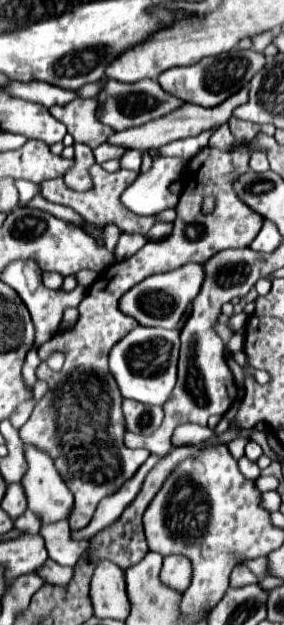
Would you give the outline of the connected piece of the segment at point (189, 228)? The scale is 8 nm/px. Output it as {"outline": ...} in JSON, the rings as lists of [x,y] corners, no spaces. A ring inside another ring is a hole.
{"outline":[[[249,144],[225,152],[207,146],[195,158],[191,158],[187,164],[191,172],[187,172],[189,180],[185,180],[185,192],[179,196],[173,232],[163,240],[149,240],[129,260],[109,266],[93,282],[85,300],[81,302],[77,324],[71,330],[65,330],[61,336],[53,336],[37,350],[39,358],[45,360],[53,350],[63,348],[67,352],[67,360],[59,372],[49,370],[45,362],[39,364],[37,378],[45,380],[49,388],[35,404],[25,426],[19,430],[19,438],[25,444],[37,446],[49,454],[63,482],[73,492],[75,504],[69,514],[71,530],[85,528],[91,522],[99,500],[115,494],[149,456],[149,450],[131,450],[123,442],[123,396],[107,366],[109,350],[135,326],[139,326],[137,320],[125,316],[119,310],[119,298],[147,276],[175,270],[187,262],[203,264],[221,250],[247,248],[253,242],[255,234],[261,230],[263,218],[249,210],[249,206],[245,206],[233,194],[235,176],[241,176],[249,170],[251,150],[253,146]],[[207,196],[215,198],[215,208],[213,212],[203,214],[201,206]]]}

